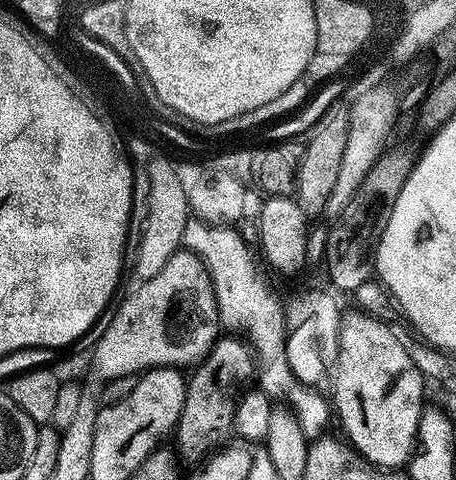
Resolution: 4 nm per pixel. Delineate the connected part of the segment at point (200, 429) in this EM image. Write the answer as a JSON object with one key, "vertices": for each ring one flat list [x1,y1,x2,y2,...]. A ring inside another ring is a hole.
{"vertices":[[221,337,215,341,214,347,211,348,211,352,203,360,202,363,197,365,196,371,193,376,189,377,186,385,186,396,184,410,181,411,181,418,178,420,178,424,174,431,174,439,178,444,176,447,179,459,188,464,194,464,199,461,195,456,194,450,200,450,200,448,208,448,208,443,211,443,212,434,218,430,227,428,233,421,233,414,226,410,226,408,216,408,220,406,220,400,222,400,222,393,218,392,206,392,208,390,208,382,210,382,211,376,214,375,214,366,224,366,226,372,228,372,228,378,232,380,241,380,245,383,249,381,249,377,255,373,256,364,249,350,249,347,243,342,243,344,232,338],[198,398,200,402,212,402,212,404,198,404],[218,400,218,402,216,402]]}

